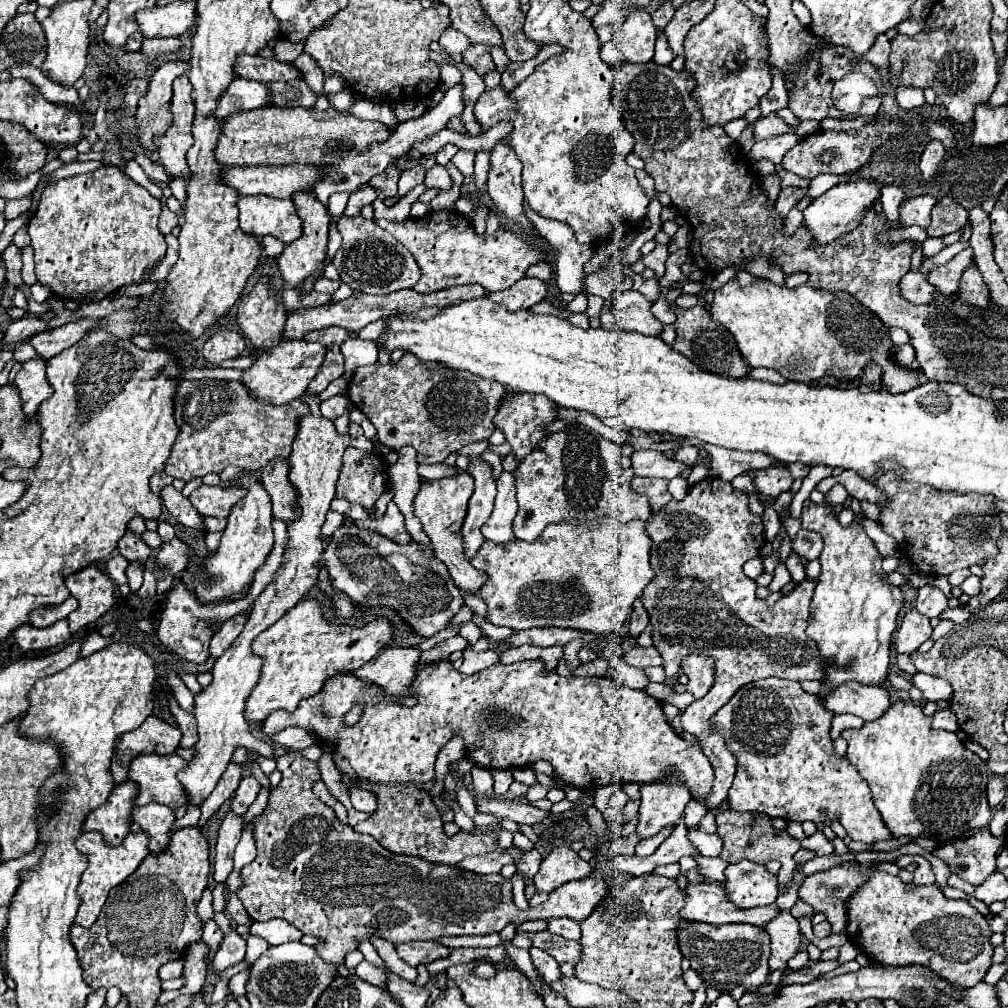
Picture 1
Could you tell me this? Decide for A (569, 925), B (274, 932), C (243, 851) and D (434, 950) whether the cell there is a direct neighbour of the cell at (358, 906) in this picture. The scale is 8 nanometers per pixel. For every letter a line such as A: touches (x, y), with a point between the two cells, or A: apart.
A: touches (565, 917)
B: touches (284, 920)
C: touches (254, 846)
D: touches (413, 940)

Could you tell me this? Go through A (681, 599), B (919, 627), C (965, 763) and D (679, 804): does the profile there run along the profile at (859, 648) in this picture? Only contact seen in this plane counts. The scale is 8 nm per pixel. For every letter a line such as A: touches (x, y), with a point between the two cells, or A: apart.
A: touches (812, 638)
B: touches (893, 634)
C: apart
D: apart

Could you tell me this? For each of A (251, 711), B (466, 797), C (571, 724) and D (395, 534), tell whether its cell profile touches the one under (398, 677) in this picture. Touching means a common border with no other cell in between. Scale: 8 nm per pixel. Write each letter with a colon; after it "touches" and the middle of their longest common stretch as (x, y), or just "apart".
A: touches (370, 659)
B: apart
C: touches (373, 686)
D: apart

